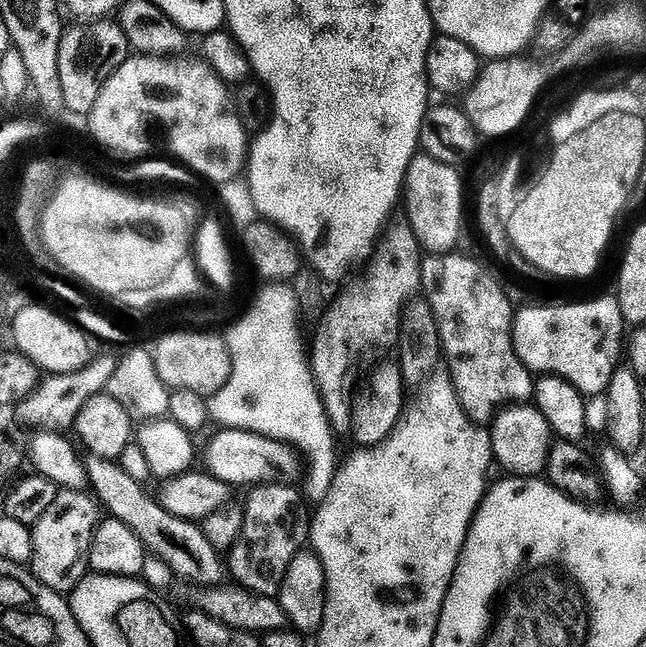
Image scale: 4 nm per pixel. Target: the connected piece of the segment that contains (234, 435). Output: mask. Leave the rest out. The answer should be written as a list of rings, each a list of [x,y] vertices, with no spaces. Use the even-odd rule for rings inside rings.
[[[237,428],[217,431],[208,448],[207,471],[222,482],[230,486],[248,484],[259,486],[261,484],[275,484],[278,477],[292,478],[300,472],[300,460],[297,449],[283,440],[275,440],[257,432],[243,432]],[[276,472],[280,476],[276,476]]]

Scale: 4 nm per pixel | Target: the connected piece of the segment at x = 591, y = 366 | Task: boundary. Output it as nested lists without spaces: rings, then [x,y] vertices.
[[[611,295],[604,296],[601,300],[588,300],[585,304],[560,304],[557,308],[524,308],[515,313],[512,321],[512,344],[516,348],[516,353],[520,361],[528,367],[528,371],[533,374],[543,374],[546,376],[560,376],[566,382],[570,382],[577,388],[579,392],[584,393],[585,397],[591,398],[607,393],[610,382],[614,378],[617,368],[622,364],[622,353],[626,348],[626,325],[624,323],[624,315],[620,309],[620,303]]]

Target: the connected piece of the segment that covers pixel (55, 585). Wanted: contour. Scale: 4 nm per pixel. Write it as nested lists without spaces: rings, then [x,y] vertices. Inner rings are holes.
[[[82,490],[57,491],[54,506],[42,514],[40,521],[32,528],[32,562],[30,571],[36,579],[42,581],[44,587],[49,588],[54,594],[68,594],[80,583],[81,573],[76,573],[80,567],[85,567],[88,551],[92,548],[92,535],[96,532],[98,504],[91,495],[85,495]]]

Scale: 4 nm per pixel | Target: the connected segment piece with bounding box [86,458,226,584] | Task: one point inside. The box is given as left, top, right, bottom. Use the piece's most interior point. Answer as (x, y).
(182, 543)

